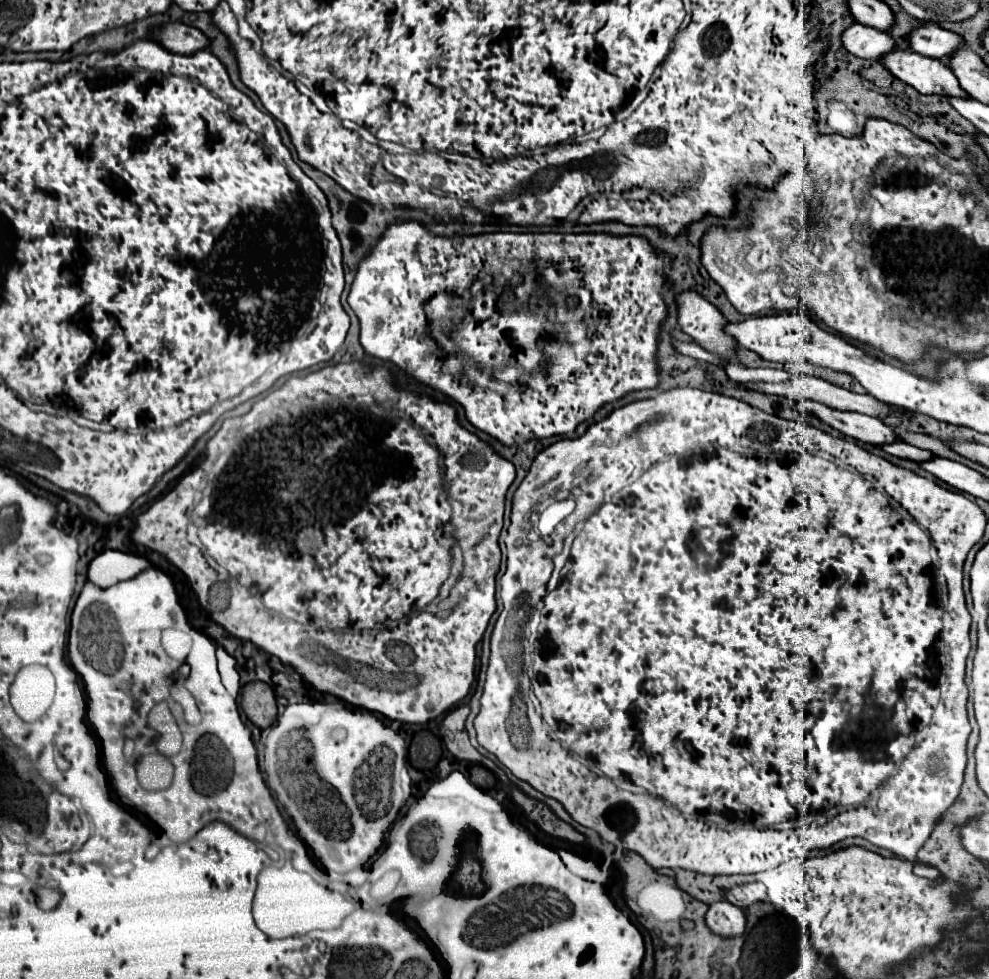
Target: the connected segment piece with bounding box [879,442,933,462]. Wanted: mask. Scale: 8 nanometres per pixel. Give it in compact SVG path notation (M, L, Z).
M891 442L891 444L881 444L879 446L883 452L891 454L891 456L899 456L899 458L907 458L907 460L915 460L915 462L925 462L925 460L931 460L933 454L927 452L927 450L921 450L921 448L915 448L911 444L905 444L905 442Z

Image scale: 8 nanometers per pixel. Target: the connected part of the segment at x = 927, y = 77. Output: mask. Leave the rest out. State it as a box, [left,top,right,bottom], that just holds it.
[881,48,969,98]

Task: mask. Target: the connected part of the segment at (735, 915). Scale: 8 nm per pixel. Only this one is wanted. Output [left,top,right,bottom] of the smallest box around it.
[705,902,745,936]

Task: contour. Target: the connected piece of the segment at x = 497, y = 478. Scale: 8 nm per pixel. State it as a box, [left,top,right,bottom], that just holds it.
[131,362,515,724]

